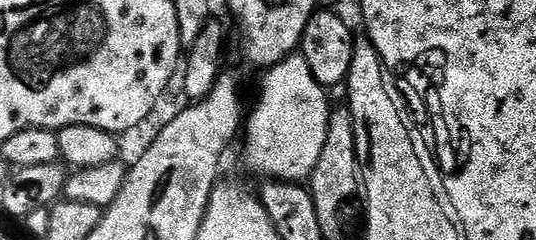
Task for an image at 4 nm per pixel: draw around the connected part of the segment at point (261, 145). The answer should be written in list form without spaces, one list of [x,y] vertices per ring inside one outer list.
[[[300,53],[288,56],[263,75],[262,96],[244,123],[246,163],[267,180],[309,180],[316,161],[320,161],[324,141],[328,141],[332,104],[327,88],[316,81]]]

